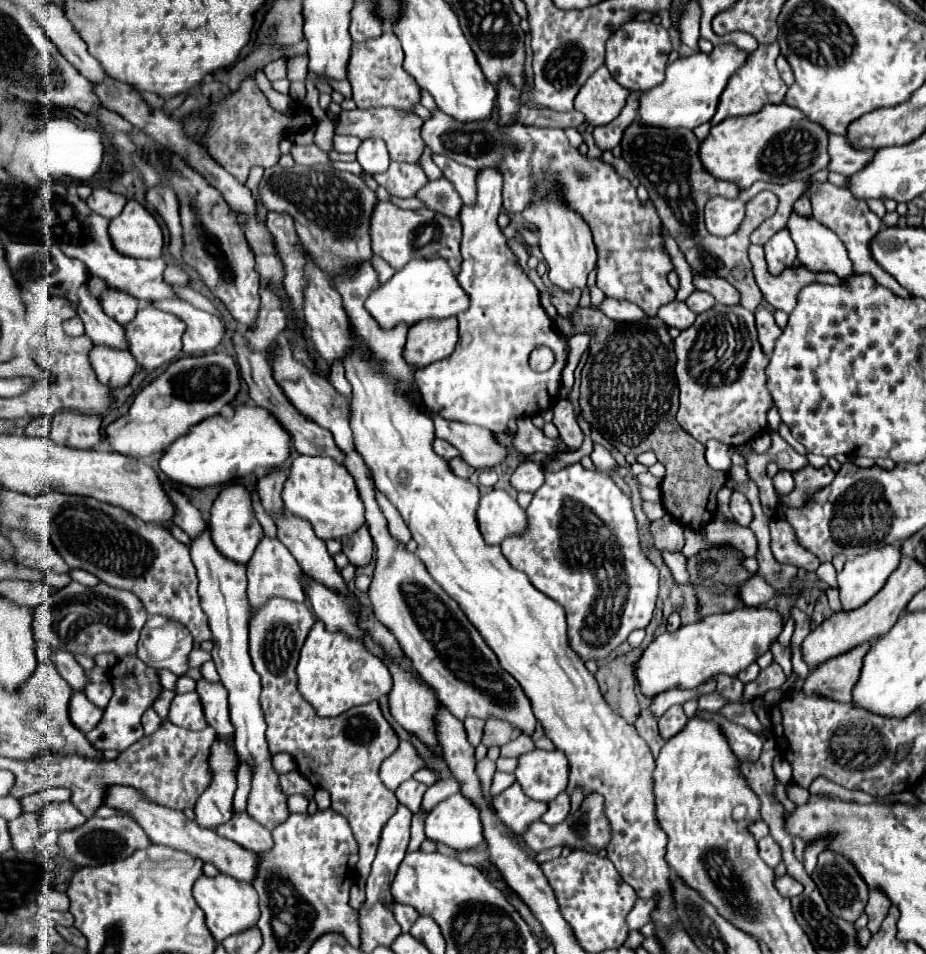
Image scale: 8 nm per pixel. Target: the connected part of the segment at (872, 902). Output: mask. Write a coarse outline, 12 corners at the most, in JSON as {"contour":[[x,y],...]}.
{"contour":[[881,889],[871,891],[865,913],[871,933],[881,927],[889,897]]}

